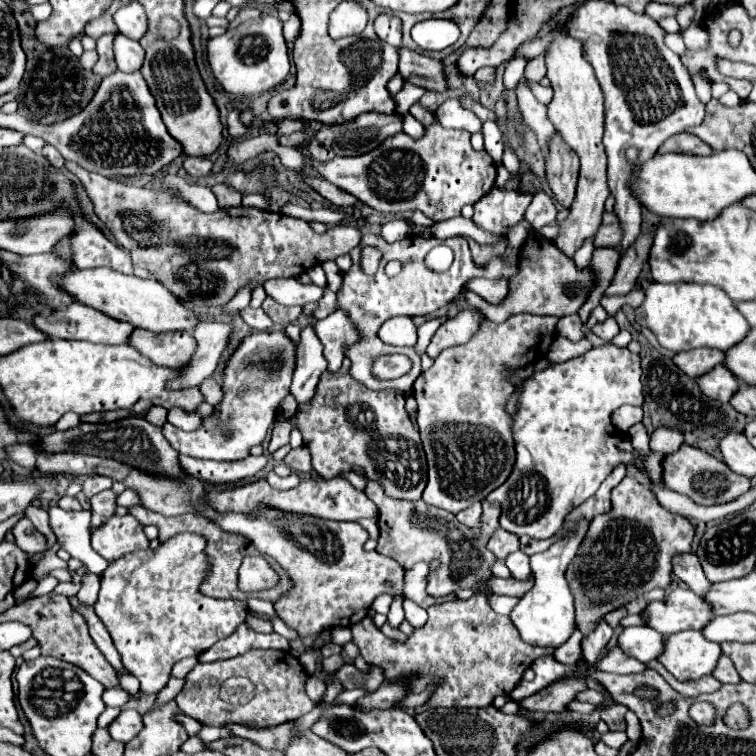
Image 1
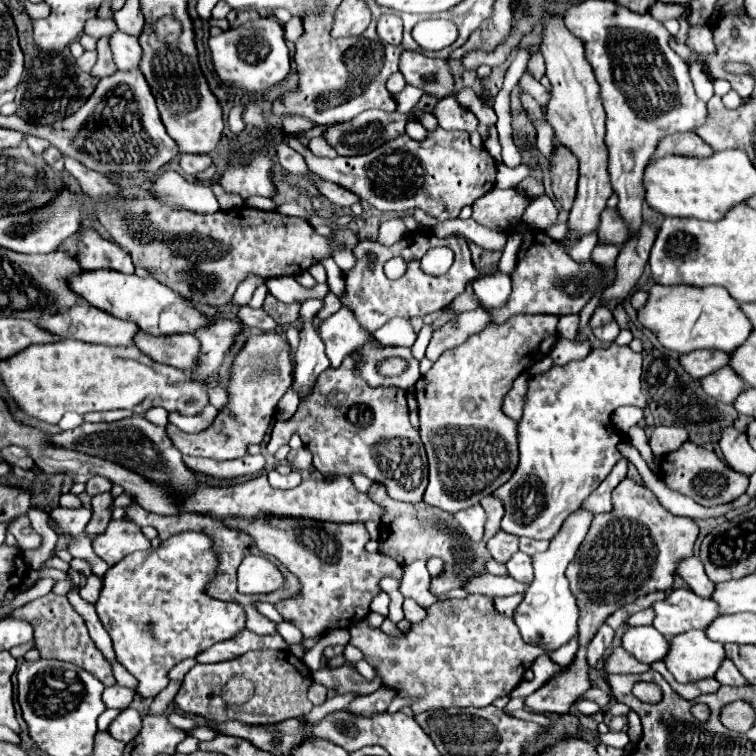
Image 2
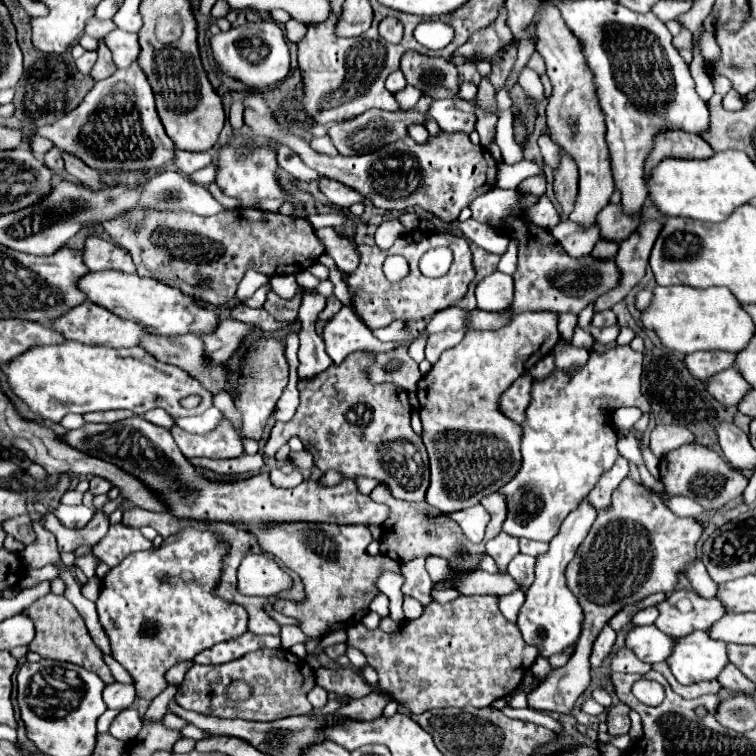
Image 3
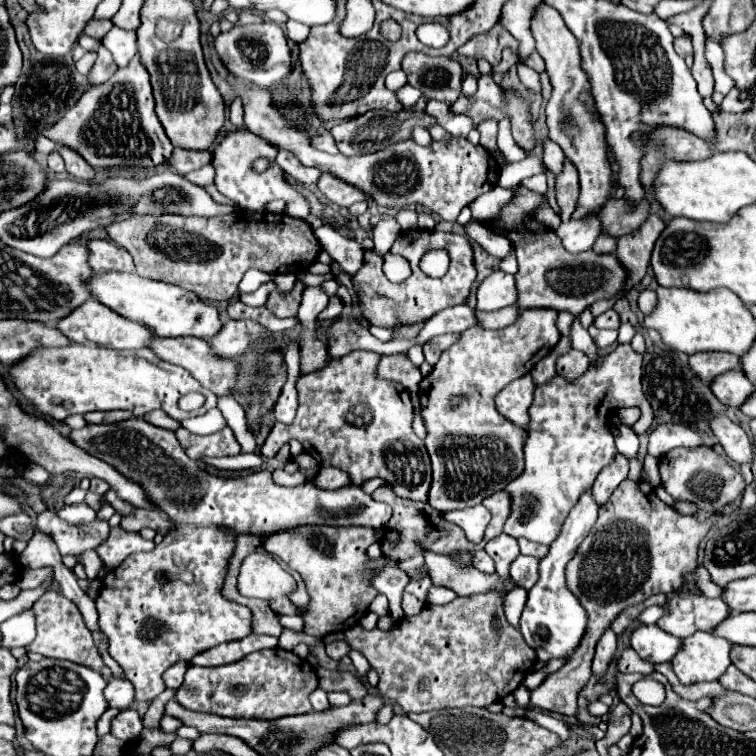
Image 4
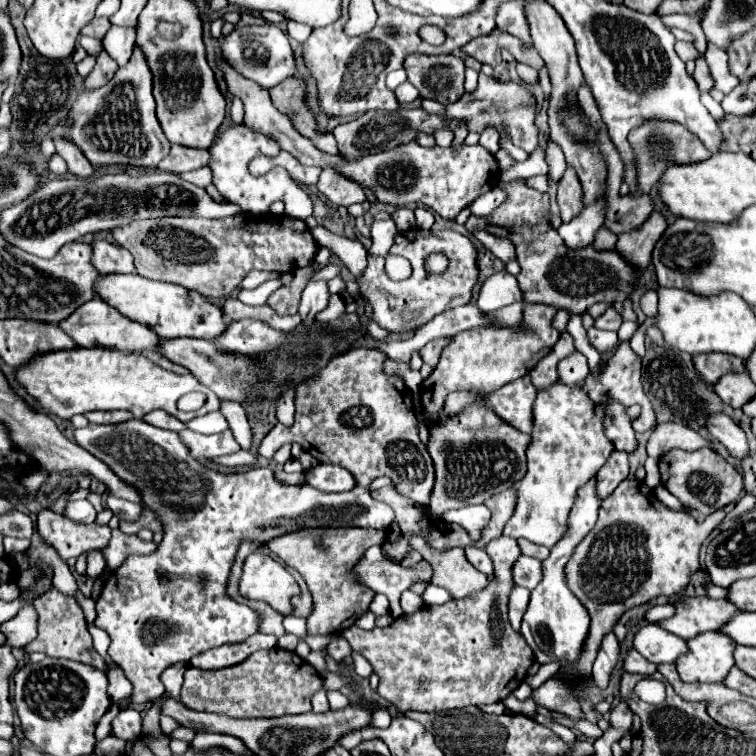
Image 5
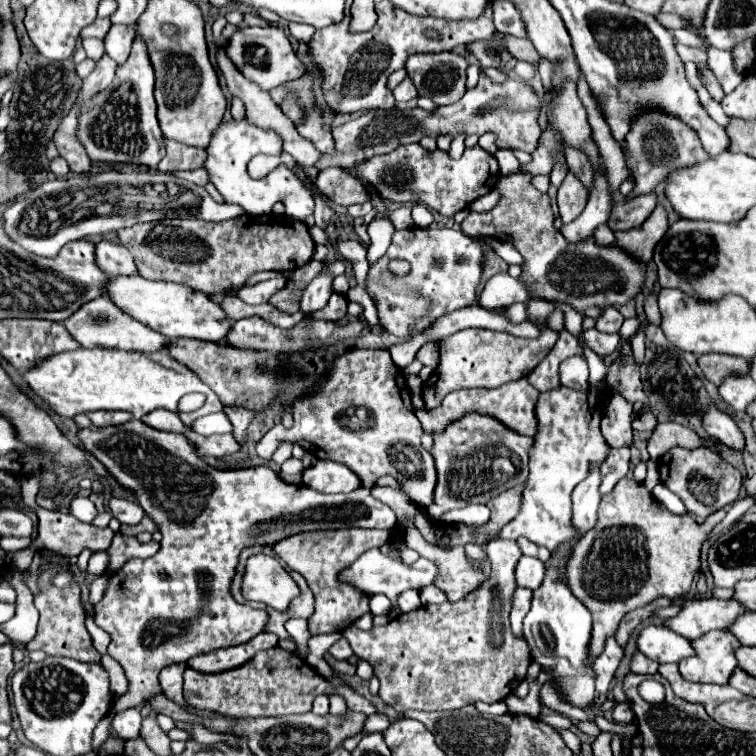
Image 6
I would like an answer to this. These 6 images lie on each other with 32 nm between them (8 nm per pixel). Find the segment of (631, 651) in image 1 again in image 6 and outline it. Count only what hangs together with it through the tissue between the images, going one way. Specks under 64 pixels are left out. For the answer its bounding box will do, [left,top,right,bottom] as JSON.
[638,626,696,662]

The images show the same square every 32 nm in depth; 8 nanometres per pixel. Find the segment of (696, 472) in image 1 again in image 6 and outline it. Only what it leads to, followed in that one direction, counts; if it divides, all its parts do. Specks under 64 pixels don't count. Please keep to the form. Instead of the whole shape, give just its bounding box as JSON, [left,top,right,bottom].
[658,446,742,520]

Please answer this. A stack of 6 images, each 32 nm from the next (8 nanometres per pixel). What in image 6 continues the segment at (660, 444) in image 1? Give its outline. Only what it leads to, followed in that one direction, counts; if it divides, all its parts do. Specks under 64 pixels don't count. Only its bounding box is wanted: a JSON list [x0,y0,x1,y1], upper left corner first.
[648,422,706,460]

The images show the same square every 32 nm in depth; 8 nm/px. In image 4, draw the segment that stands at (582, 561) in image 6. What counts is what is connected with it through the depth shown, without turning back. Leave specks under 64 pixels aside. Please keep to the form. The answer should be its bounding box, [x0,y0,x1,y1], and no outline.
[532,480,720,716]

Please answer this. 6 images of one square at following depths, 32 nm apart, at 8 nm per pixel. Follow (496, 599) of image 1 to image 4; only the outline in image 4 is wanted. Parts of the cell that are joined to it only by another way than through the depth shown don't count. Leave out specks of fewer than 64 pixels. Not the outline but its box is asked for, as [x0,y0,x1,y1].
[504,586,528,628]

